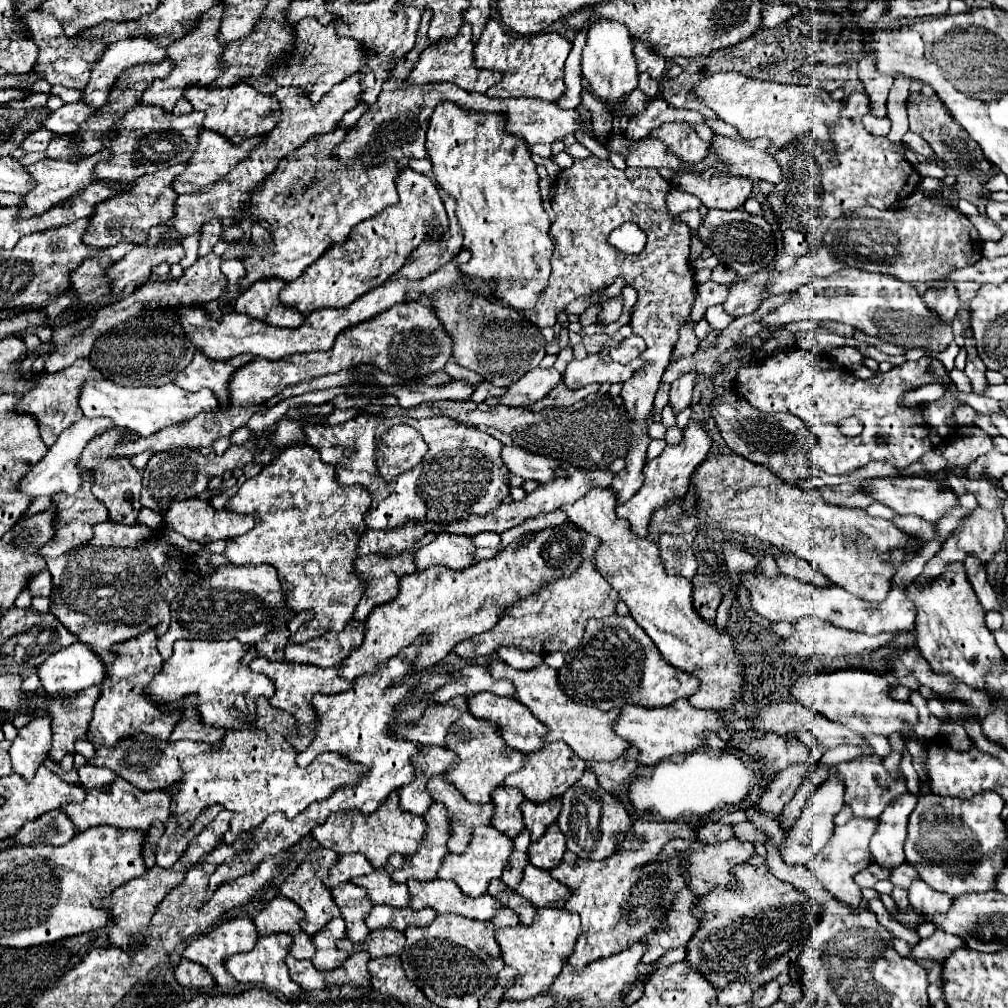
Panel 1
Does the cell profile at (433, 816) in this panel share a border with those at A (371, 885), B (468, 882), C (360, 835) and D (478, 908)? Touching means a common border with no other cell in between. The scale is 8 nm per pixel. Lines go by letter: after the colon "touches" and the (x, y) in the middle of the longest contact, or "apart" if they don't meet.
A: touches (398, 869)
B: touches (440, 865)
C: touches (422, 837)
D: touches (421, 880)

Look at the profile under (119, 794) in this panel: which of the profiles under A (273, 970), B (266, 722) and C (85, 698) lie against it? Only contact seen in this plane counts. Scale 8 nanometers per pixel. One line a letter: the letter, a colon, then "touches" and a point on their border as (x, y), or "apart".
A: apart
B: touches (170, 805)
C: apart

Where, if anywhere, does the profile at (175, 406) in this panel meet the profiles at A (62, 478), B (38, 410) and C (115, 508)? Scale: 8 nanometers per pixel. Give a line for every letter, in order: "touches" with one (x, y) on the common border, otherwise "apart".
A: touches (101, 416)
B: touches (80, 393)
C: touches (127, 429)

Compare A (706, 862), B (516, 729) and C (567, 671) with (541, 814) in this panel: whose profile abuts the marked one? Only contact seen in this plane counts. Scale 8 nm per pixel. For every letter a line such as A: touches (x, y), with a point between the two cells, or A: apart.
A: apart
B: apart
C: apart

